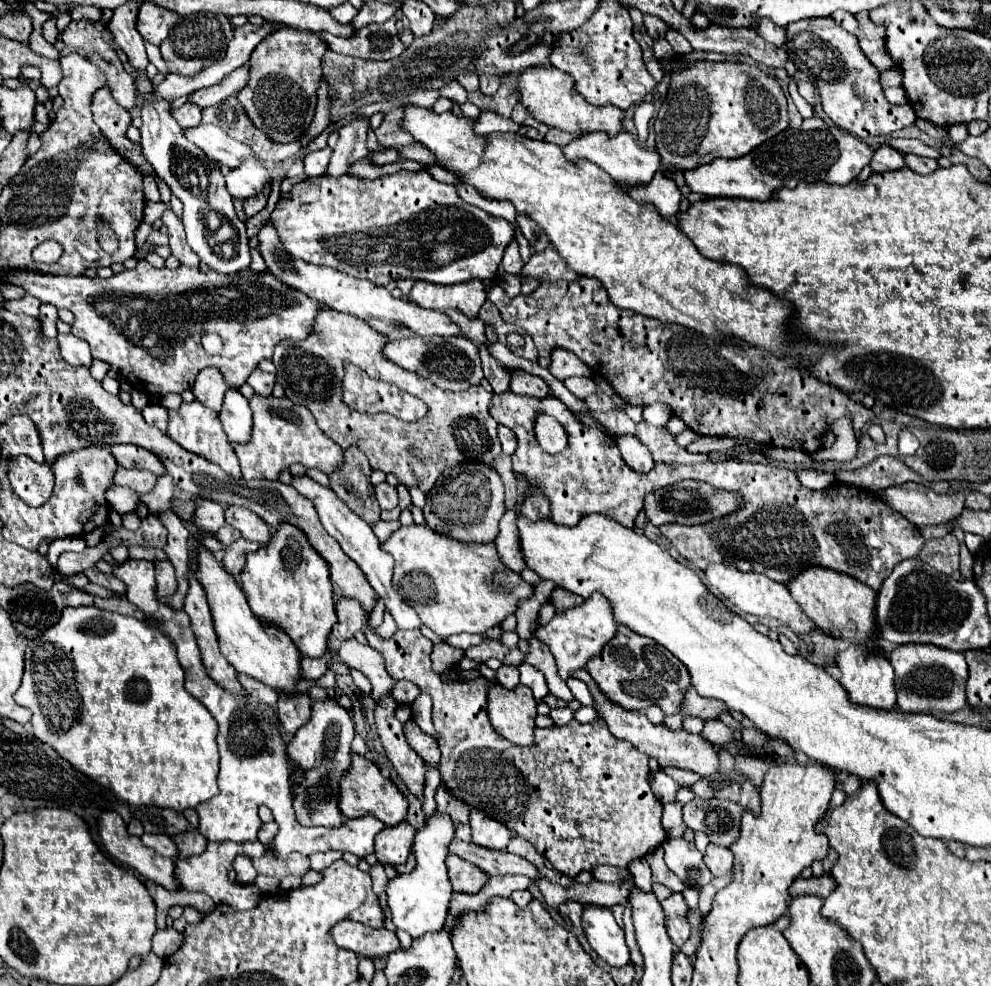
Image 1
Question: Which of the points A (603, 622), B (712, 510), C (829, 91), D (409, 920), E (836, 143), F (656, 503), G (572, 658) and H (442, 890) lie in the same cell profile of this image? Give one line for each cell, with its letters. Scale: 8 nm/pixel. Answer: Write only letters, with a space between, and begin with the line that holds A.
A G
B F
C
D H
E

